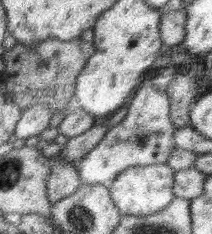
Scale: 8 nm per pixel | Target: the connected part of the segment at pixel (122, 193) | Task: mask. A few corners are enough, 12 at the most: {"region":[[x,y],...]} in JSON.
{"region":[[167,163],[127,168],[109,193],[122,215],[151,215],[174,200]]}

